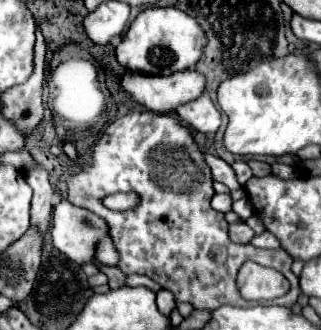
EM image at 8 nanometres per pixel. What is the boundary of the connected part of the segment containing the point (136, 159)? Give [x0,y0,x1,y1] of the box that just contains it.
[66,110,302,312]

